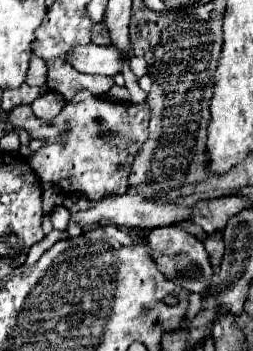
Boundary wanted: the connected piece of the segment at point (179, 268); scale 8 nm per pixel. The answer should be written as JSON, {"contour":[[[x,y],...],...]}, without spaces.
{"contour":[[[173,223],[173,225],[165,225],[165,227],[157,227],[149,231],[149,245],[151,245],[151,255],[159,265],[159,271],[175,281],[177,285],[185,287],[191,293],[203,293],[209,287],[211,281],[211,263],[209,263],[209,255],[205,253],[203,243],[193,237],[183,225]]]}

